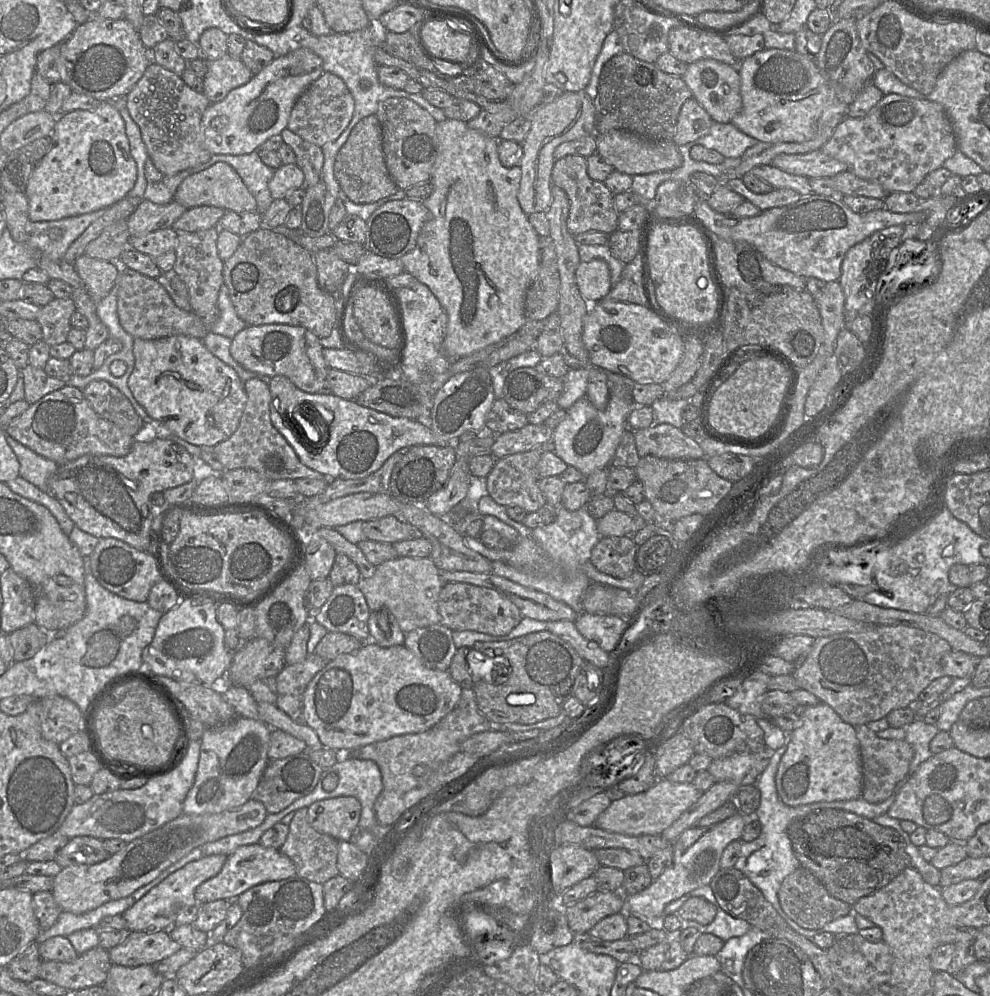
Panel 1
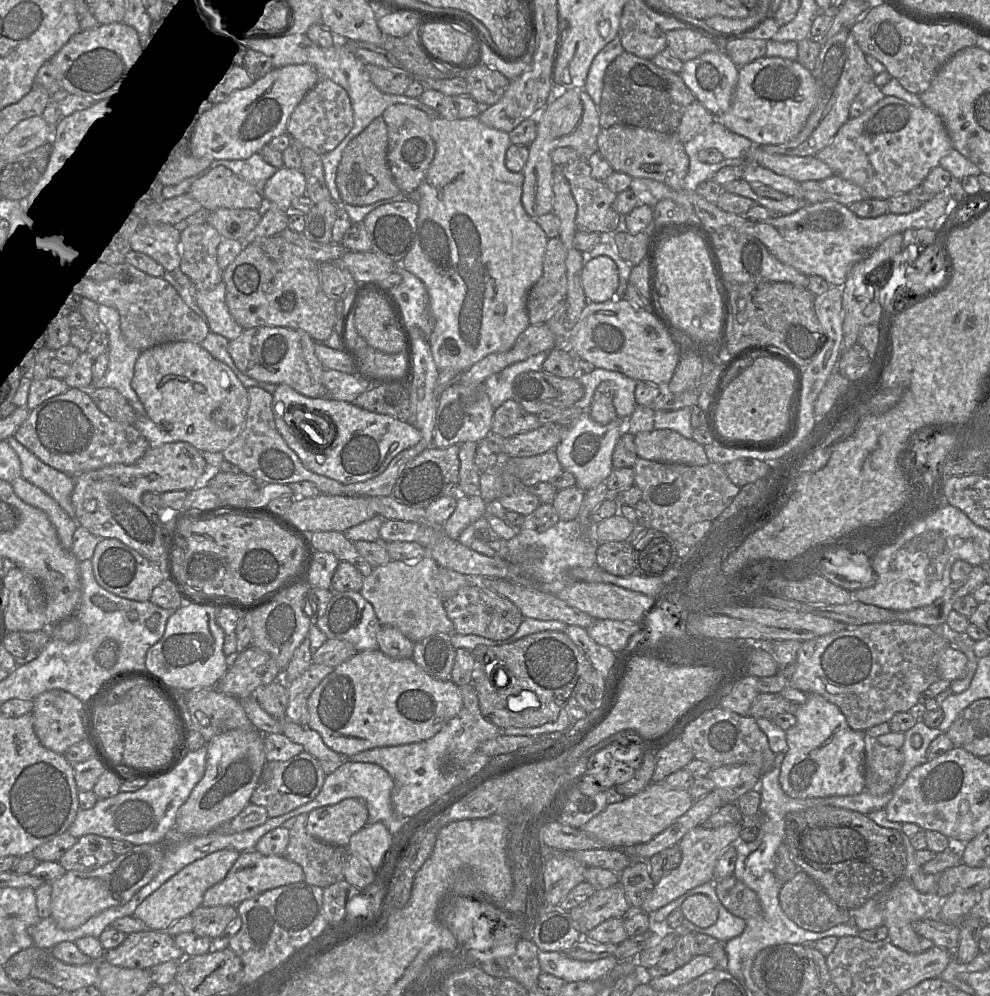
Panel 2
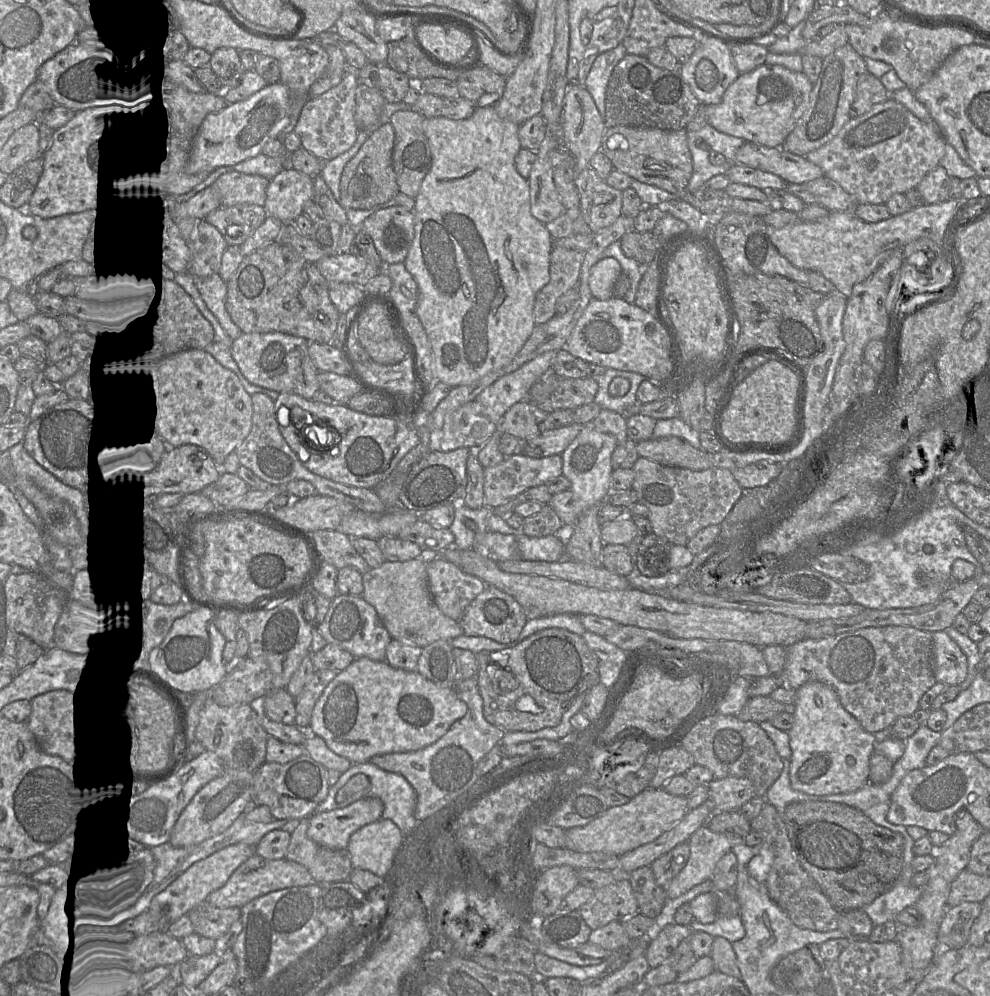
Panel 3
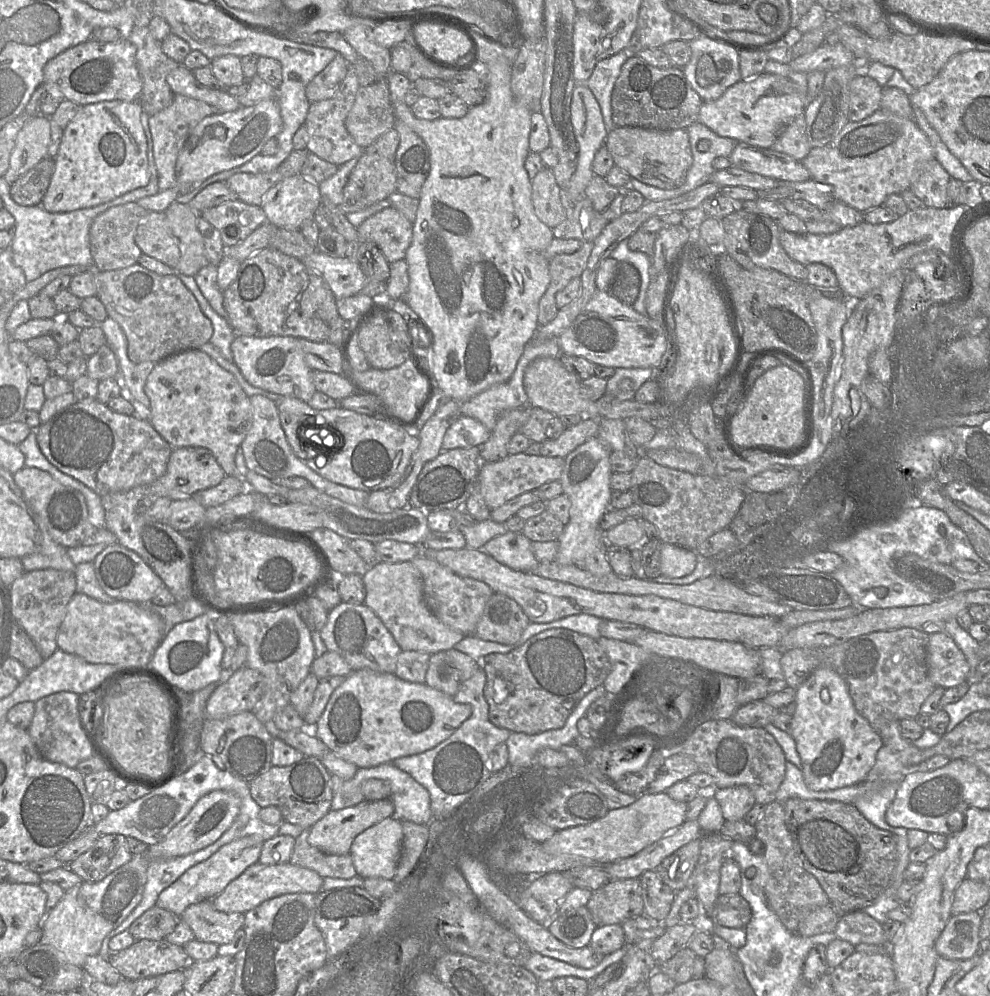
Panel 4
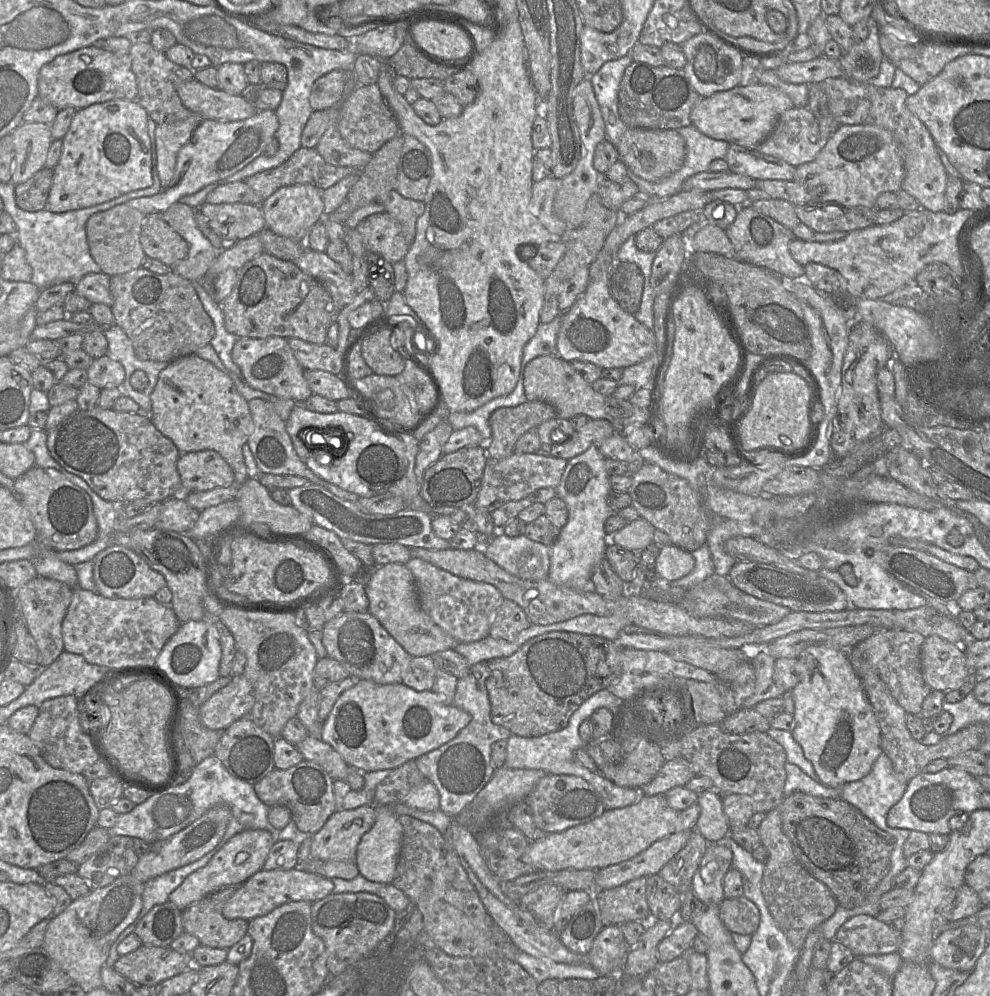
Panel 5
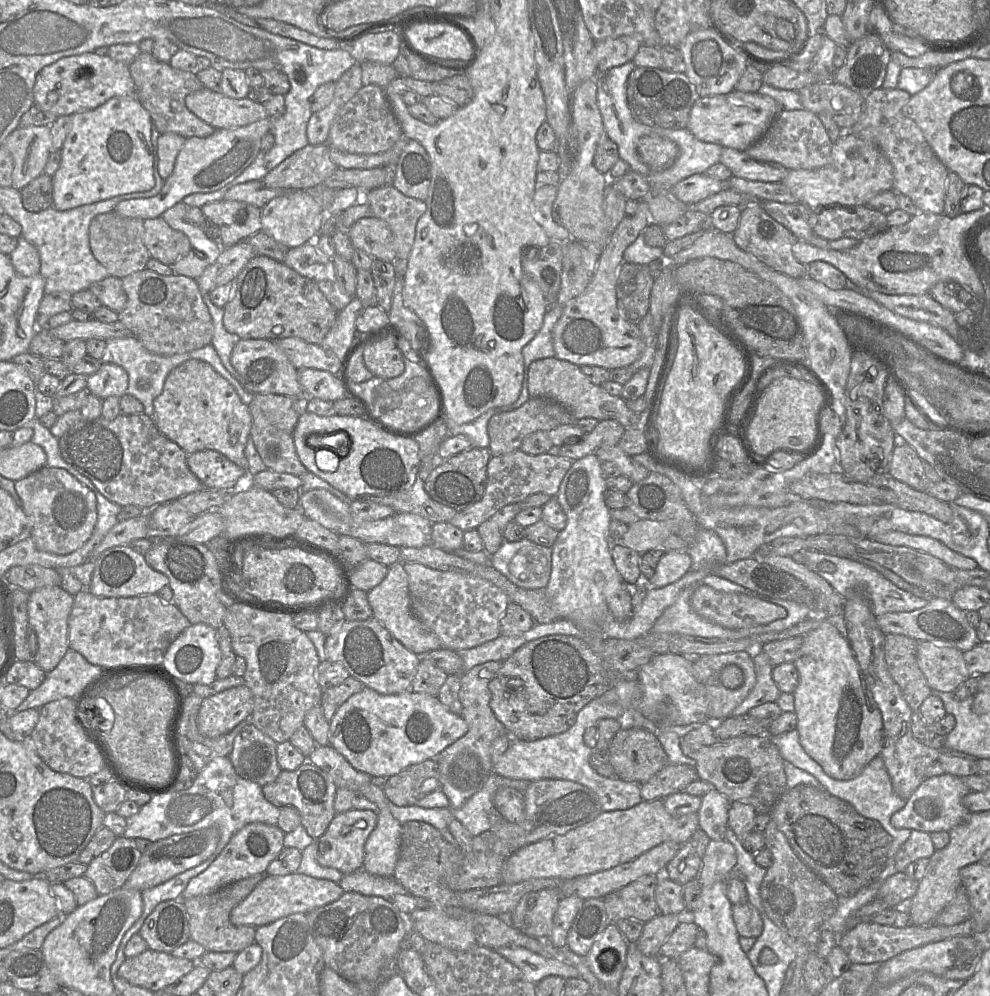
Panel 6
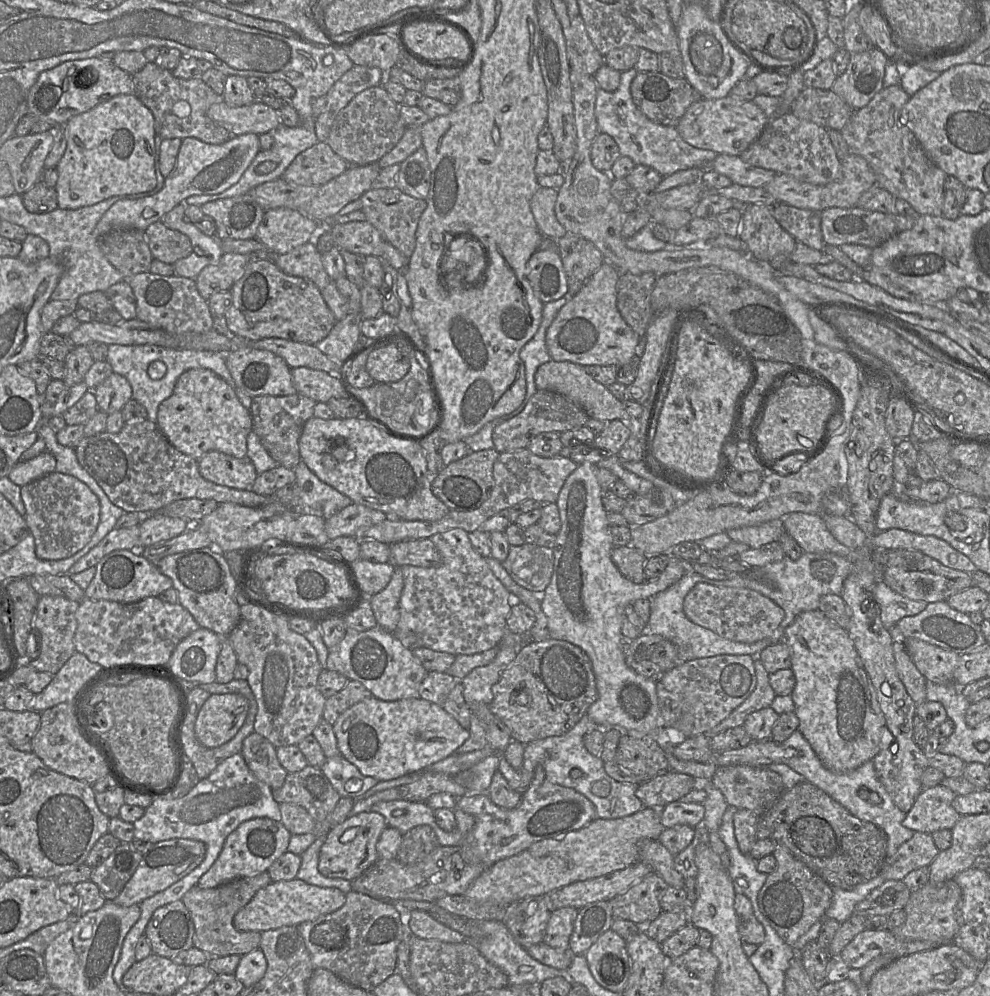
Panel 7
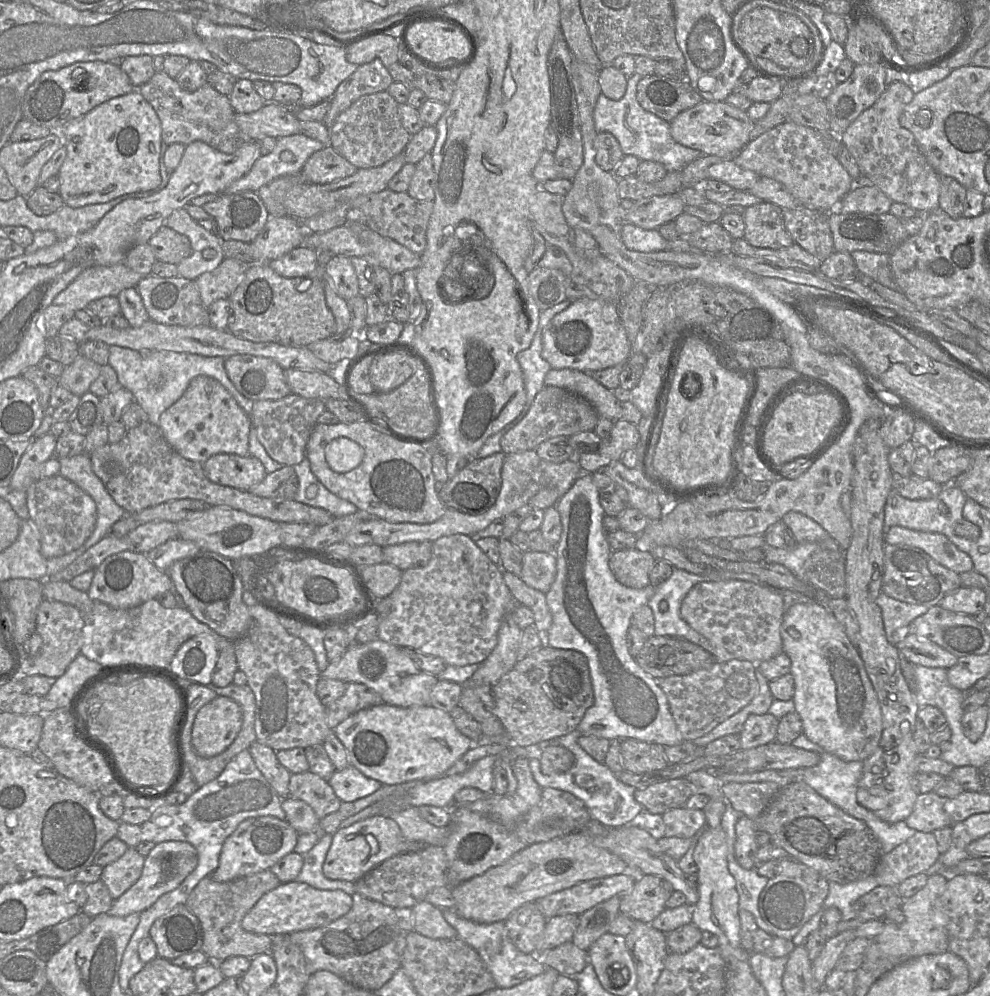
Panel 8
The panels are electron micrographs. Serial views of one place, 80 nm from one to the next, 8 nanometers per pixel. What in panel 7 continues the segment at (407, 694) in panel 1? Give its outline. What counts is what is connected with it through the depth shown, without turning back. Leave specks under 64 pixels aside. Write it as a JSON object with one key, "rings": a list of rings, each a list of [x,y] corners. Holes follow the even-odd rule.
{"rings":[[[372,696],[345,710],[332,726],[340,754],[355,765],[364,776],[373,777],[378,781],[392,780],[422,771],[454,754],[469,737],[469,731],[442,706],[421,697],[383,701]]]}

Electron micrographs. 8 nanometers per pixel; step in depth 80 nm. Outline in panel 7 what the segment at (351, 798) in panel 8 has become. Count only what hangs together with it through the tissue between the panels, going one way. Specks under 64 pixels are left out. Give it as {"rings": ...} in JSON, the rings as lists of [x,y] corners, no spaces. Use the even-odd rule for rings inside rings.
{"rings":[[[341,754],[327,758],[321,770],[341,797],[353,800],[362,797],[378,783],[377,779],[364,776],[355,765]]]}

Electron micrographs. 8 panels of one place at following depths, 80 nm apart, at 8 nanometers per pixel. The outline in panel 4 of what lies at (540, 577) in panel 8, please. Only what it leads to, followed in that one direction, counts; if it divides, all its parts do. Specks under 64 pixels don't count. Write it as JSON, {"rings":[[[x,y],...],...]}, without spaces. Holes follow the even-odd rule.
{"rings":[[[507,532],[489,540],[482,548],[499,563],[515,571],[533,572],[538,566],[531,540],[522,532]]]}

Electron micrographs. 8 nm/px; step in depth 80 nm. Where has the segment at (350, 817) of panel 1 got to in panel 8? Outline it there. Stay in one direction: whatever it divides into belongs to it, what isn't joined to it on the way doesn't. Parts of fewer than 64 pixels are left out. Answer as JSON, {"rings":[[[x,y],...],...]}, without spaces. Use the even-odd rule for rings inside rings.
{"rings":[[[375,815],[348,827],[339,828],[332,835],[332,843],[325,857],[322,871],[332,880],[356,882],[383,861],[406,852],[415,852],[427,846],[425,843],[407,840],[393,819]]]}

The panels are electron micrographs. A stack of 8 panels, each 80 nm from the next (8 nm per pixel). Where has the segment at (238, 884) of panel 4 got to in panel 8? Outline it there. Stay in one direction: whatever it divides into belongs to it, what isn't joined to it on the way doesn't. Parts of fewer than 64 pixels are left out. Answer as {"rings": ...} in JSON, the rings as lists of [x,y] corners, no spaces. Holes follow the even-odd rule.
{"rings":[[[290,881],[265,893],[243,917],[241,926],[256,934],[290,935],[326,925],[348,913],[352,904],[352,897],[344,891],[320,890],[303,882]]]}

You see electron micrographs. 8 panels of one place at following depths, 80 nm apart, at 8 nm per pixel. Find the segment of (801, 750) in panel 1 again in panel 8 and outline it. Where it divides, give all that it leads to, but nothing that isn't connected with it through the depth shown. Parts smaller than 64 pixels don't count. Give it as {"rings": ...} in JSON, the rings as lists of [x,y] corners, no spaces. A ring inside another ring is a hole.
{"rings":[[[798,603],[785,610],[780,626],[783,652],[791,661],[794,679],[795,712],[802,721],[802,732],[815,744],[840,759],[864,761],[875,752],[883,730],[882,712],[876,691],[867,675],[857,647],[823,603]]]}

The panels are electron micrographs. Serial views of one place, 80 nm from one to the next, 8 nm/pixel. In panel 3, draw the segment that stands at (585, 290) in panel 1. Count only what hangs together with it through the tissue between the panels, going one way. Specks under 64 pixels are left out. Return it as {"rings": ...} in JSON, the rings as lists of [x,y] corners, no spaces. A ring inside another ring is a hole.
{"rings":[[[604,257],[595,263],[589,275],[589,288],[598,300],[608,300],[614,296],[614,286],[622,273],[619,262],[612,257]]]}

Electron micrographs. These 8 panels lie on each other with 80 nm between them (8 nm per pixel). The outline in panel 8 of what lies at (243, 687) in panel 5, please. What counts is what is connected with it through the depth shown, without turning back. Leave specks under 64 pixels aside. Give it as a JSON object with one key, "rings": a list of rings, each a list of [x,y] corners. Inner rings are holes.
{"rings":[[[217,696],[197,713],[192,727],[192,744],[204,758],[225,751],[236,739],[243,724],[241,707],[233,699]]]}

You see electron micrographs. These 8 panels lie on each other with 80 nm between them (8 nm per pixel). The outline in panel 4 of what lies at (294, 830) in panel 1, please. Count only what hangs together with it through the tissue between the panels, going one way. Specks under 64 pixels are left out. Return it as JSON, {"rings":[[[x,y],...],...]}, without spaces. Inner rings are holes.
{"rings":[[[304,829],[295,838],[293,852],[289,863],[311,869],[322,878],[332,877],[349,879],[357,875],[352,857],[349,854],[328,854],[308,843],[310,829]]]}

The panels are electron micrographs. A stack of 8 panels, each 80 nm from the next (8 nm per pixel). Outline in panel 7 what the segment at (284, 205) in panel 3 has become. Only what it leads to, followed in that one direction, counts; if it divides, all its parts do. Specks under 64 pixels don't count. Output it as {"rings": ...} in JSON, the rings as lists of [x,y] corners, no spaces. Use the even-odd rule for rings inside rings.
{"rings":[[[276,208],[264,212],[263,219],[256,232],[256,239],[273,254],[282,255],[312,241],[320,229],[321,224],[296,210]]]}

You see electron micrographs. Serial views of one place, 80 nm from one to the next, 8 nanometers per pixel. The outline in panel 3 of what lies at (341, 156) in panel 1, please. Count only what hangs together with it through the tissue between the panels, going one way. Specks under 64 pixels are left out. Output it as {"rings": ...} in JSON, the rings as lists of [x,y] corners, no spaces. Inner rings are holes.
{"rings":[[[387,122],[370,132],[357,154],[347,162],[340,179],[340,202],[344,209],[365,210],[394,199],[399,192],[392,165],[394,129]]]}

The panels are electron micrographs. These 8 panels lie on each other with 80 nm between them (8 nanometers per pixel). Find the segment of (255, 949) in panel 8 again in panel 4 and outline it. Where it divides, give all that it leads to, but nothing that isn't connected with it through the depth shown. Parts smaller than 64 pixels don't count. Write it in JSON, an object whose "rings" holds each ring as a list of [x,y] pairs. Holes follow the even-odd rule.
{"rings":[[[207,899],[186,908],[181,915],[181,920],[191,928],[197,940],[221,945],[230,943],[236,932],[243,928],[245,915],[241,912],[226,913],[218,911],[214,907],[212,899]]]}

